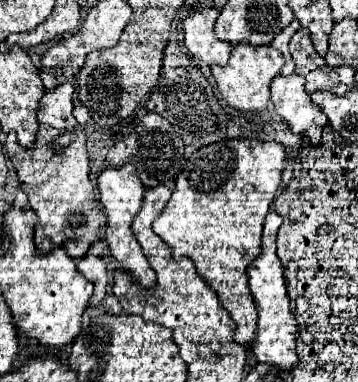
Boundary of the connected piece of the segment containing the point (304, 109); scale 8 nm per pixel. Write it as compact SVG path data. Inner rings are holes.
M291 74L291 76L277 76L271 82L271 102L275 104L275 110L285 110L285 116L279 114L283 120L289 122L293 134L309 136L313 146L319 146L321 142L321 130L327 124L327 116L311 102L309 94L303 88L305 78ZM297 86L301 86L301 96L297 92Z

